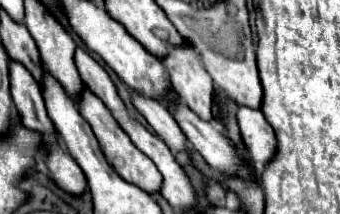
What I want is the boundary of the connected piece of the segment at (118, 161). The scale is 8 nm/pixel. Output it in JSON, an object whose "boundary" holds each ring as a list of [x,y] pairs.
{"boundary":[[[83,88],[81,96],[77,100],[77,106],[79,106],[81,116],[91,124],[91,128],[101,144],[103,154],[105,154],[107,162],[115,168],[115,172],[119,172],[125,178],[125,182],[139,186],[147,194],[159,194],[159,186],[163,182],[163,178],[159,178],[159,170],[155,170],[153,162],[147,156],[139,154],[139,150],[135,150],[135,146],[131,146],[131,138],[127,138],[127,134],[123,134],[123,130],[119,130],[119,124],[115,122],[115,118],[111,118],[107,106],[103,106],[103,102],[99,102],[99,98],[95,98],[95,94],[91,94],[89,88]]]}

